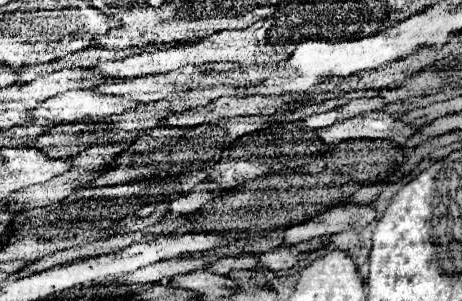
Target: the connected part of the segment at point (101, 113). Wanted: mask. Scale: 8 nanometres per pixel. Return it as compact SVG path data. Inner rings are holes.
M69 90L69 92L63 92L61 96L55 96L55 98L49 98L49 100L45 100L45 102L41 104L41 108L35 108L35 110L31 112L31 116L33 116L33 118L37 118L37 120L65 120L65 122L91 122L91 120L101 120L101 118L109 118L110 116L124 113L129 109L134 109L134 106L137 105L138 103L143 103L143 102L135 102L135 100L129 100L117 95L94 92L93 90Z

